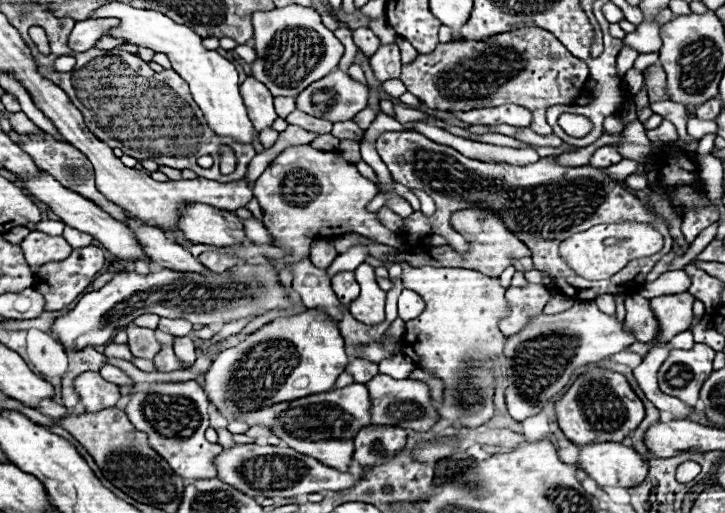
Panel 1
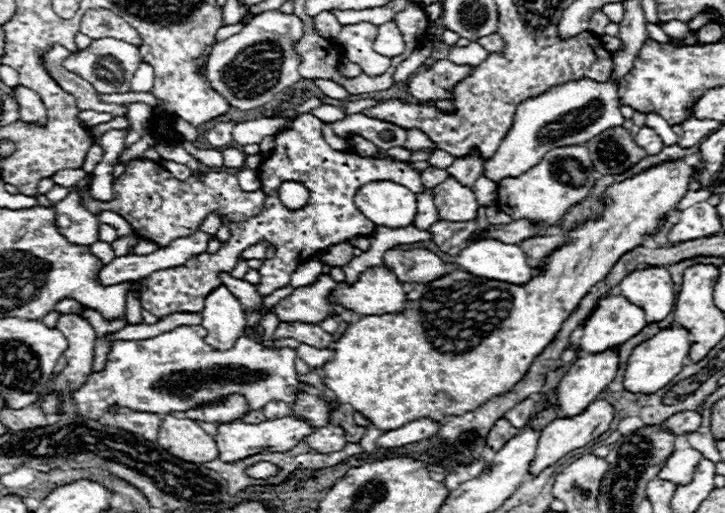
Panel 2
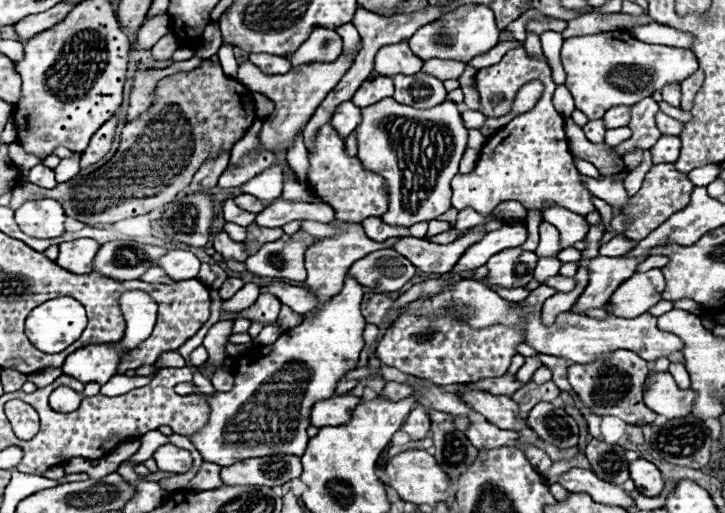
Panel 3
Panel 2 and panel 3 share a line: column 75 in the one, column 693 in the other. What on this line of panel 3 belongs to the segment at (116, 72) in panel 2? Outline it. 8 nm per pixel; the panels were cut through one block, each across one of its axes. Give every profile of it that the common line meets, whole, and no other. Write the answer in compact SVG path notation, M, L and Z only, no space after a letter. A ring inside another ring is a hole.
M602 32L602 34L590 34L590 36L574 36L566 38L562 46L562 66L566 70L566 88L574 96L576 108L582 110L590 120L598 120L604 116L606 110L618 106L618 104L634 104L640 102L646 96L652 96L654 92L660 92L664 84L670 82L682 82L682 78L688 78L698 70L698 60L692 50L686 48L672 48L662 44L646 44L636 38L632 38L628 32Z

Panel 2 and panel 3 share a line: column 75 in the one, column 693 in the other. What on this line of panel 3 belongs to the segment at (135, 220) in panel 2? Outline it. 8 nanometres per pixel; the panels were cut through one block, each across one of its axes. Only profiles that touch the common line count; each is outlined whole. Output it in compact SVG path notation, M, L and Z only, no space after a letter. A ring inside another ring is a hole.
M672 164L652 166L650 172L646 174L638 194L634 194L632 202L622 208L624 214L632 216L632 224L624 230L624 236L630 240L636 240L636 242L646 238L652 230L656 230L662 222L666 222L666 218L670 218L670 214L676 214L678 210L682 210L682 206L688 206L690 190L694 190L694 184L686 178L686 174L678 174L678 170L674 170Z

